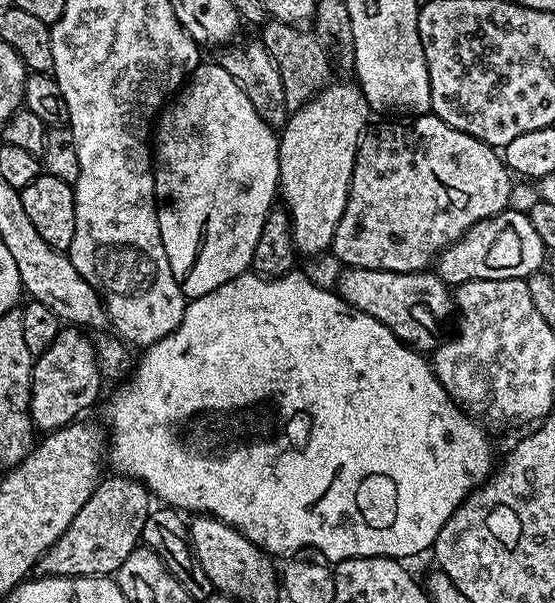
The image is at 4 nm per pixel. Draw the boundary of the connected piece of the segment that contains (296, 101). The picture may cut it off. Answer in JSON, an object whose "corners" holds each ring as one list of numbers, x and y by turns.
{"corners":[[271,19,261,25,260,32,262,32,261,44,270,51,271,58,274,59,280,70,280,82,284,82,284,102,287,113,300,110,309,100,314,99,331,79,331,57,320,46,313,31,307,30,305,27]]}

